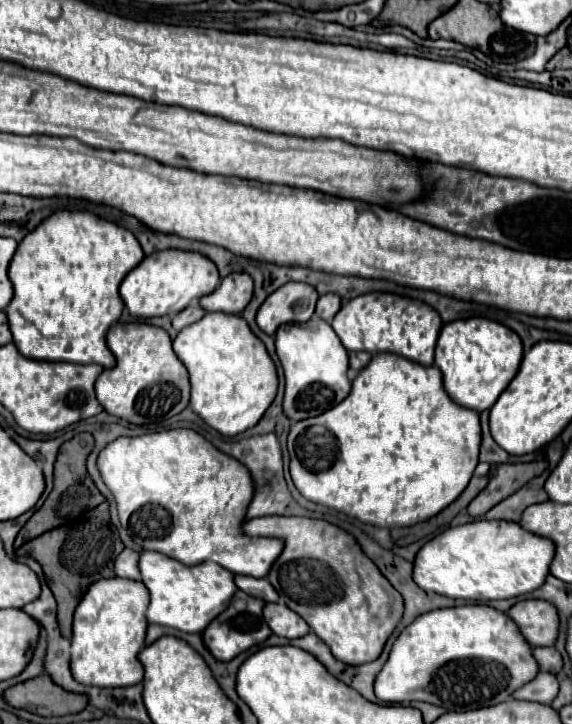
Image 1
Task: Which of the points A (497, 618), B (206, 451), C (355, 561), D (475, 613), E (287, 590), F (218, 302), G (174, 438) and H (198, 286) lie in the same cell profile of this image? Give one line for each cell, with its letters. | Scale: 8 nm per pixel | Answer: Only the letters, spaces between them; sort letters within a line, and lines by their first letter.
A D
B G
C E
F
H

